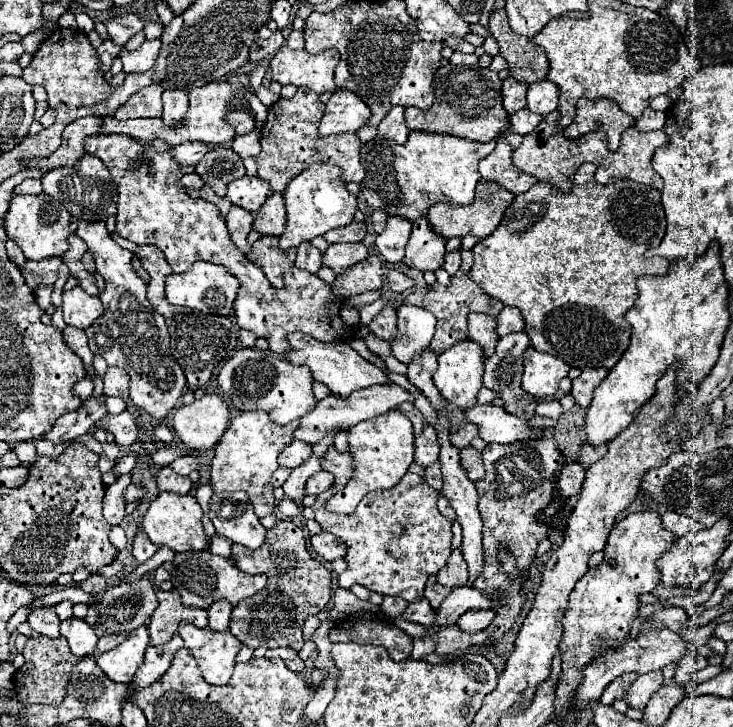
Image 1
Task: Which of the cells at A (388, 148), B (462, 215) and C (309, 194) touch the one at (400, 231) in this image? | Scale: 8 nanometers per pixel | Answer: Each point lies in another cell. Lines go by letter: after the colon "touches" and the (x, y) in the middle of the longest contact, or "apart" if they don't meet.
A: touches (401, 217)
B: apart
C: apart

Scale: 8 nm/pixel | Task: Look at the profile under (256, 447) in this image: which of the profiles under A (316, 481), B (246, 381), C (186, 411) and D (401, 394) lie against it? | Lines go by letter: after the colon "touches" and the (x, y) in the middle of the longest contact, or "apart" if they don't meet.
A: apart
B: touches (266, 415)
C: touches (224, 432)
D: touches (295, 429)

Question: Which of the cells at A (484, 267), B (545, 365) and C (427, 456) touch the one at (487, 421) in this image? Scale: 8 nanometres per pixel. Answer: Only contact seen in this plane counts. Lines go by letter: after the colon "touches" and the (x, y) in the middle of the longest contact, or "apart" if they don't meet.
A: apart
B: apart
C: apart

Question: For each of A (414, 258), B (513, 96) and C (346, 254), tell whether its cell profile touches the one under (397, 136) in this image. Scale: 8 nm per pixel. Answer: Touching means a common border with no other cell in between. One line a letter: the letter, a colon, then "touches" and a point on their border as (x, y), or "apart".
A: apart
B: apart
C: apart

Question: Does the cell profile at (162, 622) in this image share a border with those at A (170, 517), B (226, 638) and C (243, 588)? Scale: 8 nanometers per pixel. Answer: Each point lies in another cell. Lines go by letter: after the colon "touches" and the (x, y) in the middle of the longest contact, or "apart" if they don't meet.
A: apart
B: touches (191, 624)
C: touches (186, 604)

